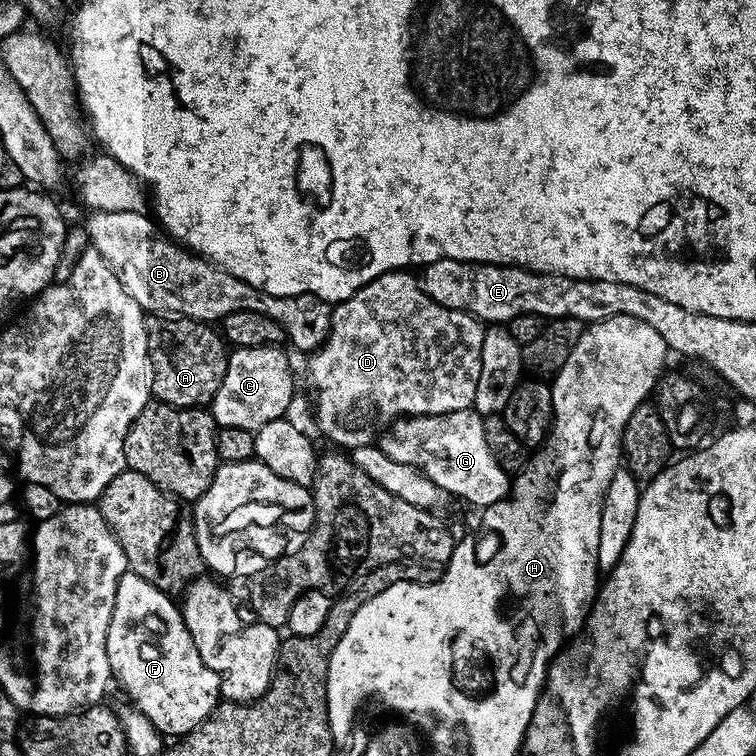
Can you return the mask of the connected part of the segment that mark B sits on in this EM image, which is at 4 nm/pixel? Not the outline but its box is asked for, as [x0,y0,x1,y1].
[87,212,333,354]

